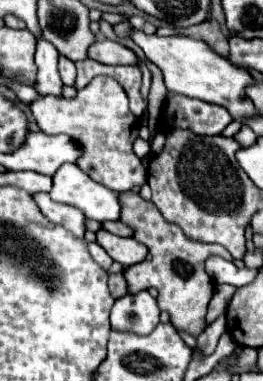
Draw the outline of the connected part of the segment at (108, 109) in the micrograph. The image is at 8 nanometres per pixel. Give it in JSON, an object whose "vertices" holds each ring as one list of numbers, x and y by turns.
{"vertices":[[98,77,88,87,80,89,74,99,52,99,52,95,40,97,30,105,30,109,44,133,66,133,82,147,82,157,76,165,94,181,116,193,146,183,146,167,132,151,132,143,138,137,138,117,128,109,126,91,116,83,116,79]]}

